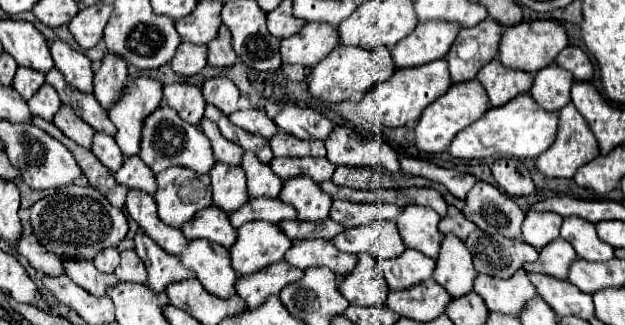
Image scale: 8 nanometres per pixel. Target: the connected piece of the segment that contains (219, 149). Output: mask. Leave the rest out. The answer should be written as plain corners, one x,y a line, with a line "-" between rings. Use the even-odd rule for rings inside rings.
205,118
205,122
201,124
205,136
209,138
211,142
211,148
213,148
213,154
215,154
215,160
219,162
225,162
227,166
241,166
241,160
243,160
243,150
241,146
225,140
221,136
221,132
217,130
217,124
215,122
209,122

